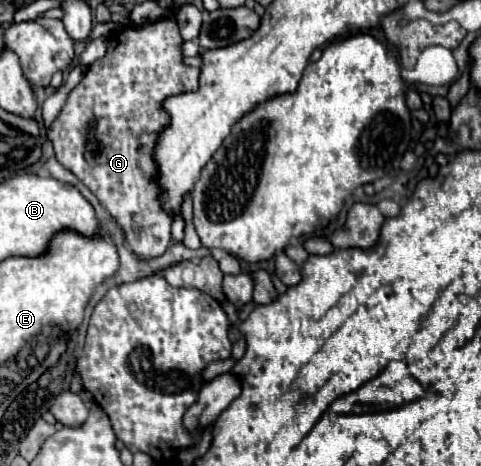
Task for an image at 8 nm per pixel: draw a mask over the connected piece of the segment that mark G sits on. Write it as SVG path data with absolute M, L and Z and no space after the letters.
M172 18L158 20L146 26L126 26L108 36L108 52L102 60L90 64L82 82L68 94L64 108L48 130L48 138L56 148L56 158L74 172L100 200L100 204L122 226L128 248L142 260L158 258L170 246L172 218L160 208L160 190L154 182L156 166L152 160L152 146L156 136L168 124L168 114L162 110L162 100L180 92L198 88L200 68L184 66L180 52L180 32Z

